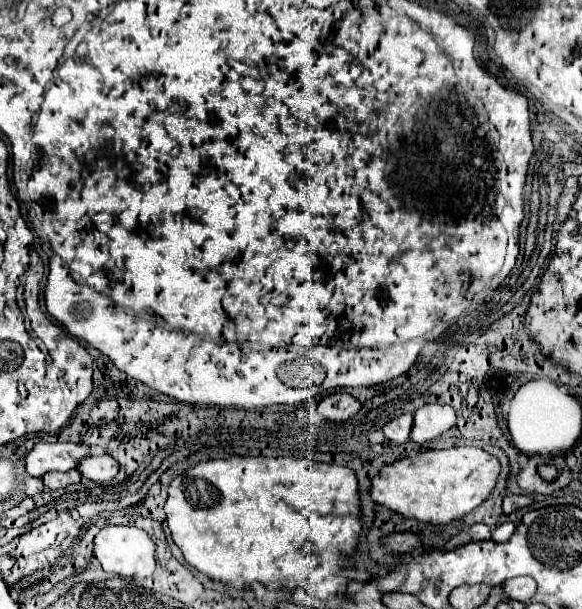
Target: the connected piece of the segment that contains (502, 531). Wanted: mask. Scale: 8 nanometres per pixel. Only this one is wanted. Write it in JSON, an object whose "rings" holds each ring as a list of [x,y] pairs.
{"rings":[[[514,522],[500,524],[500,526],[496,526],[494,532],[492,532],[492,540],[494,540],[494,542],[506,542],[506,540],[514,534],[514,530],[516,530],[516,524],[514,524]]]}

